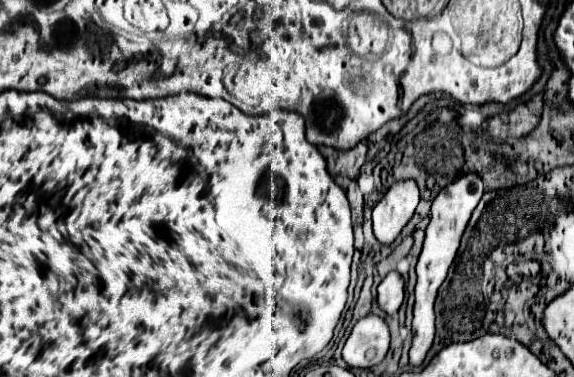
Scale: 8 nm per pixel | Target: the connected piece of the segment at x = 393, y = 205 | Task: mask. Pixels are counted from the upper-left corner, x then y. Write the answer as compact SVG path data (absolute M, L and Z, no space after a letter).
M397 181L373 207L373 233L381 245L391 245L409 223L419 203L415 181Z

